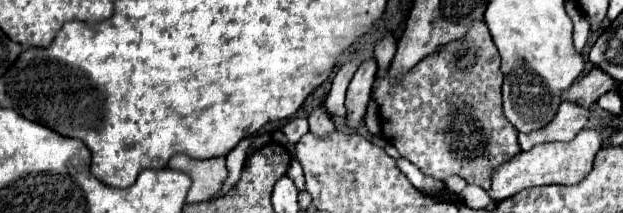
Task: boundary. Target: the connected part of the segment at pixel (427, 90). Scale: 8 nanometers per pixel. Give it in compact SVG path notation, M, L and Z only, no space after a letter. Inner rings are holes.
M474 20L474 22L470 24L466 36L462 36L462 38L458 38L458 40L452 40L452 42L440 46L434 54L428 54L426 58L422 58L422 60L416 64L416 68L412 68L410 72L406 72L406 76L402 76L402 80L400 80L398 84L392 84L392 82L390 82L388 72L380 79L376 78L373 84L371 98L378 104L380 122L382 122L382 134L386 136L386 140L388 140L390 144L394 144L396 150L400 152L400 156L408 158L422 174L432 176L432 178L436 178L436 180L446 180L446 178L450 178L450 176L462 176L468 184L476 184L476 186L480 186L482 190L490 190L490 186L492 186L492 172L494 172L500 164L512 160L512 158L520 152L520 144L518 144L518 140L516 140L518 130L508 124L508 120L506 120L506 116L504 116L504 112L502 112L502 80L504 80L504 76L502 76L502 70L500 70L500 56L498 56L498 50L496 50L496 46L494 46L494 42L492 42L492 36L490 36L490 32L488 32L488 28L486 28L486 24L484 24L482 20ZM468 52L474 52L474 64L472 64L472 66L466 66L466 68L460 68L458 62L460 62Z

